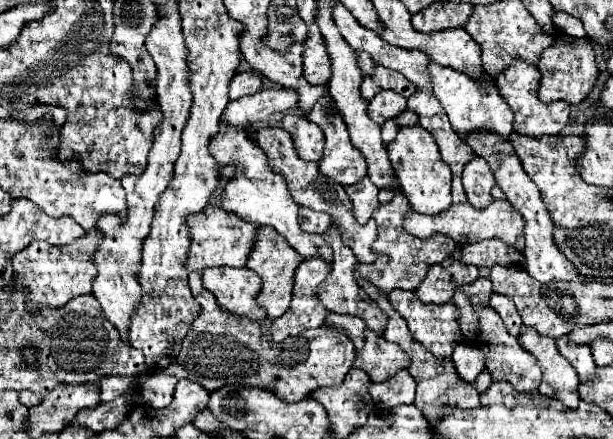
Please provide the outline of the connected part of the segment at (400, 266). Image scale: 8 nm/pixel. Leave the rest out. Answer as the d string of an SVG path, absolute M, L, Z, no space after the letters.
M401 190L397 192L397 196L389 204L383 204L381 208L375 210L373 218L377 222L379 238L373 242L371 250L375 250L377 258L371 264L357 264L357 268L355 268L355 276L369 280L383 294L389 294L395 288L401 288L401 290L417 288L419 282L423 282L427 268L433 264L441 264L455 250L455 242L443 234L433 234L427 240L419 240L419 238L407 234L403 230L403 218L409 210L411 210L411 204L405 198L405 194L401 194Z

